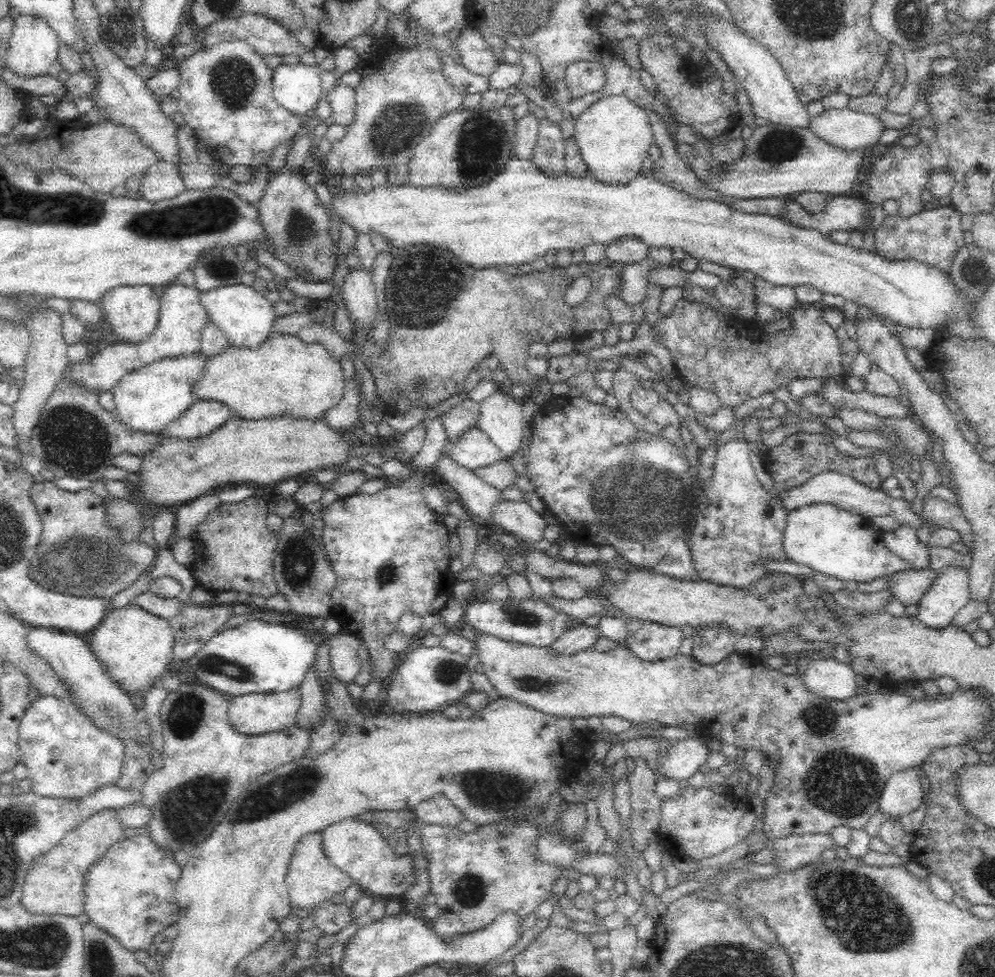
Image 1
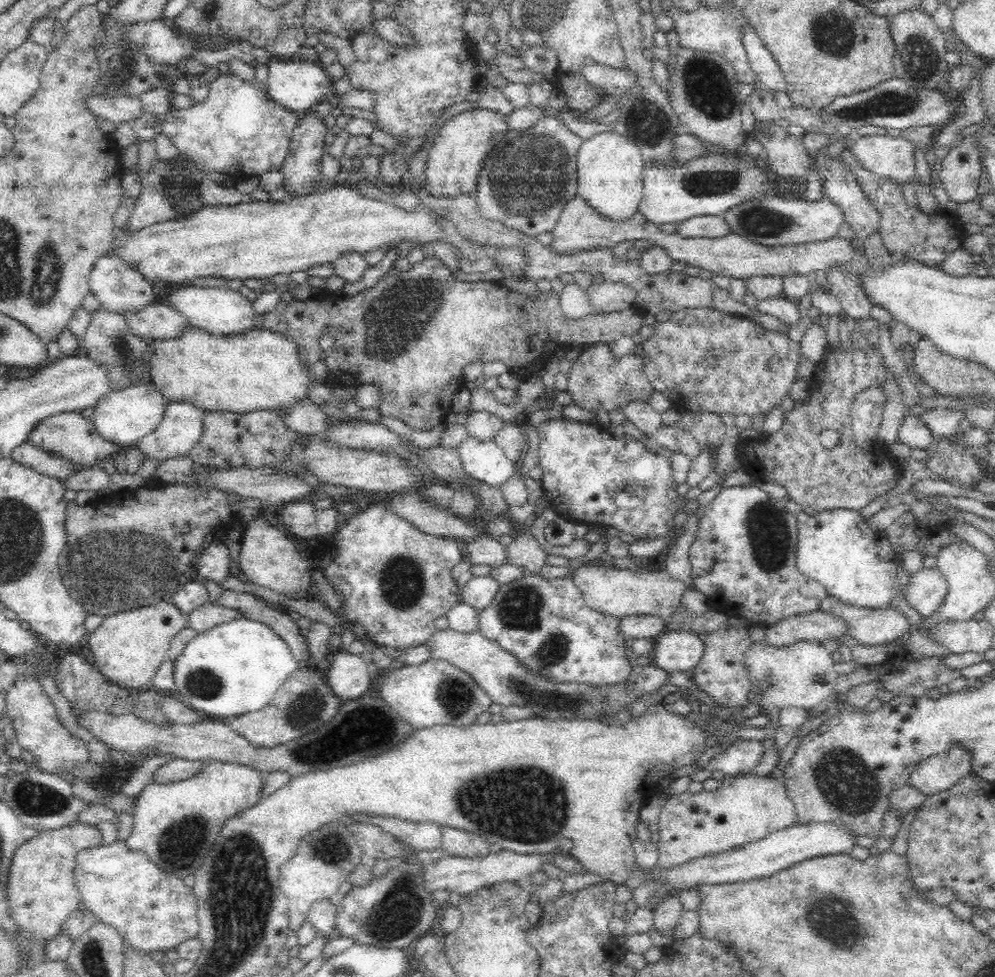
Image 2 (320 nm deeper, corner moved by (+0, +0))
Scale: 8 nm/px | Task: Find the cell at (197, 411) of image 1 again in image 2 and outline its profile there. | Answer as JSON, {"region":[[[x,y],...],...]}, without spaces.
{"region":[[[169,402],[161,424],[137,443],[137,449],[156,461],[190,454],[201,440],[205,411],[190,402]]]}

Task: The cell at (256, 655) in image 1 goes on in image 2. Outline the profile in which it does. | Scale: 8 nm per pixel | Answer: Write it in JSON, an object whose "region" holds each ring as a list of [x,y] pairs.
{"region":[[[238,617],[196,635],[182,649],[174,664],[174,695],[200,715],[222,720],[266,708],[274,692],[300,668],[282,637],[262,621]]]}

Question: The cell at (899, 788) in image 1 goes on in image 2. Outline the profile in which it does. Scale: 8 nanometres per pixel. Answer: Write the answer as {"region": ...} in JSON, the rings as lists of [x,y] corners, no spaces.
{"region":[[[954,748],[946,755],[921,762],[910,773],[907,785],[929,797],[954,786],[970,770],[970,755],[961,748]]]}

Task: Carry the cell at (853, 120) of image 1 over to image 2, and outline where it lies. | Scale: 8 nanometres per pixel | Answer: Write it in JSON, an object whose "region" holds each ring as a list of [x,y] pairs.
{"region":[[[874,133],[871,135],[855,134],[848,141],[849,145],[846,149],[851,155],[868,171],[878,173],[883,177],[890,177],[890,179],[897,181],[902,186],[913,182],[916,178],[915,171],[915,146],[908,142],[905,138],[893,138],[887,134]]]}

